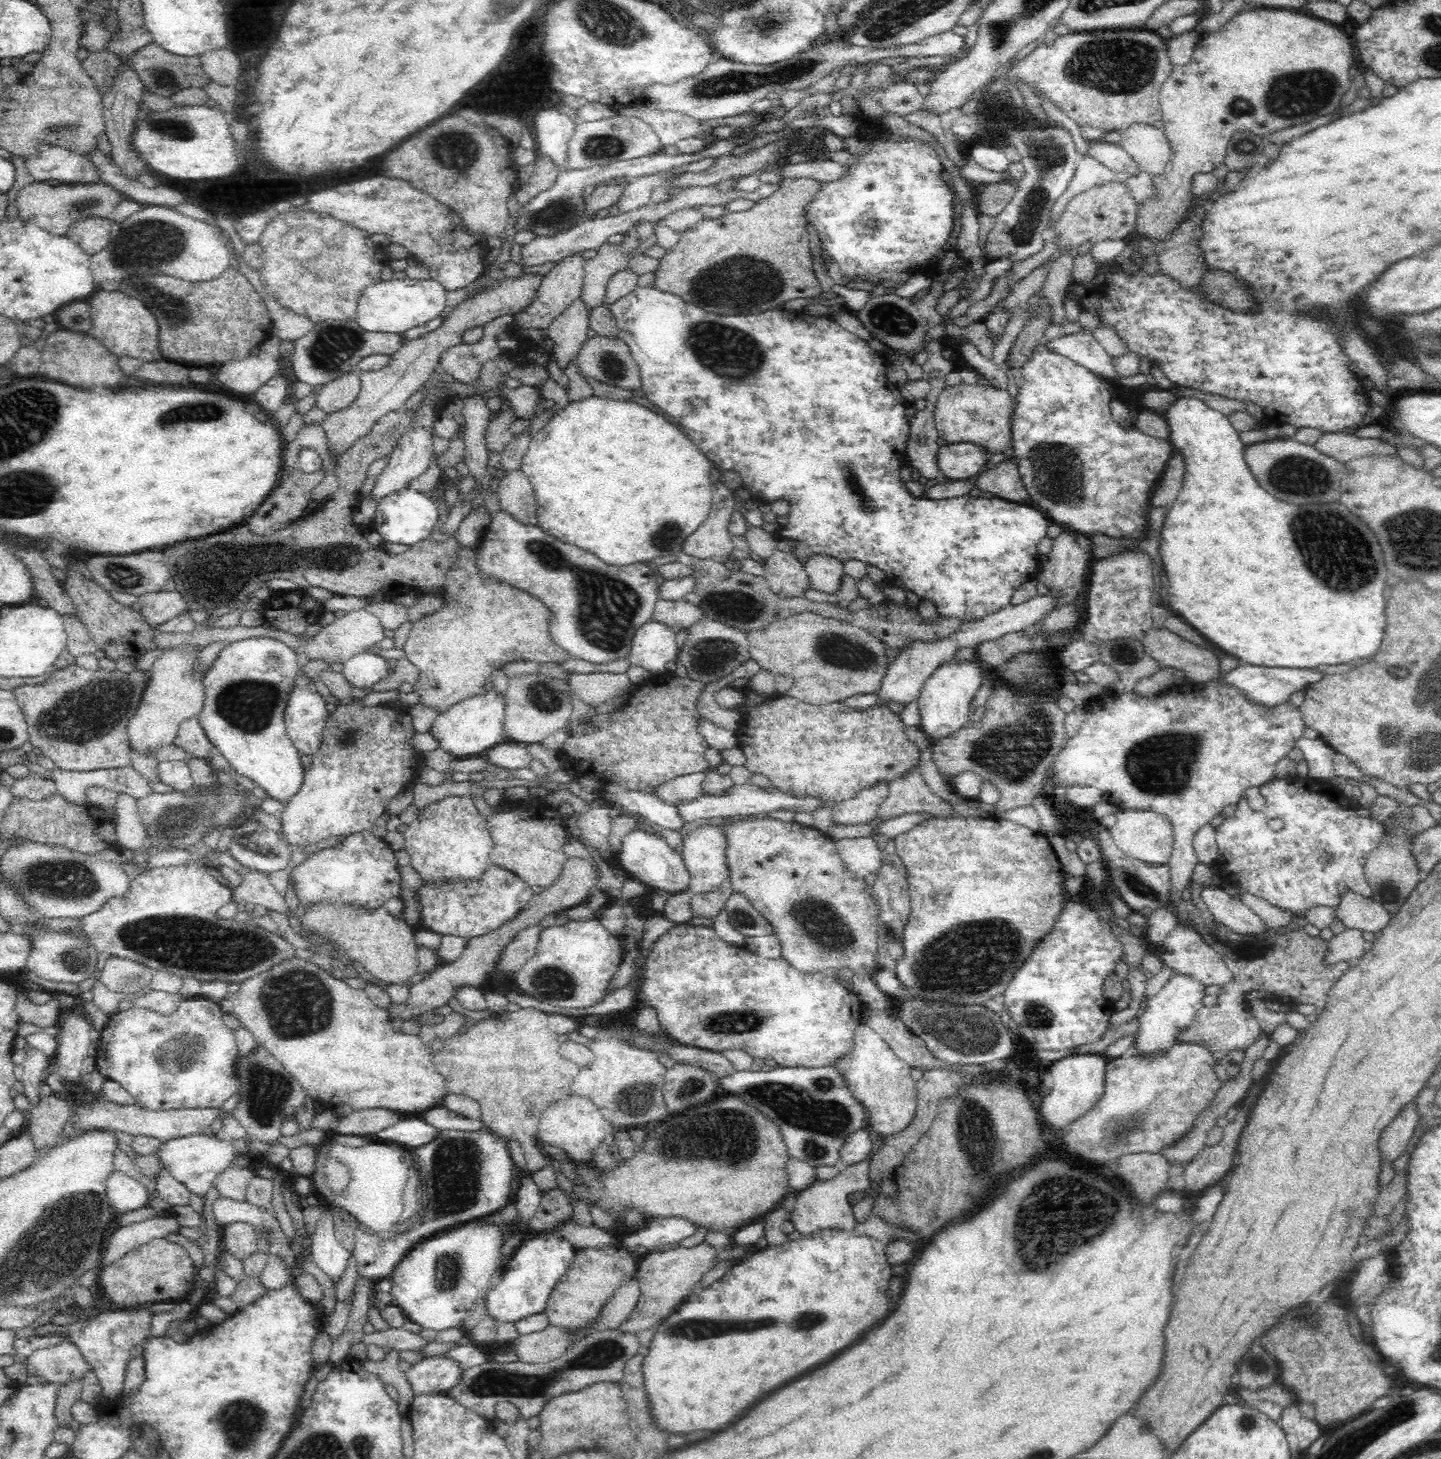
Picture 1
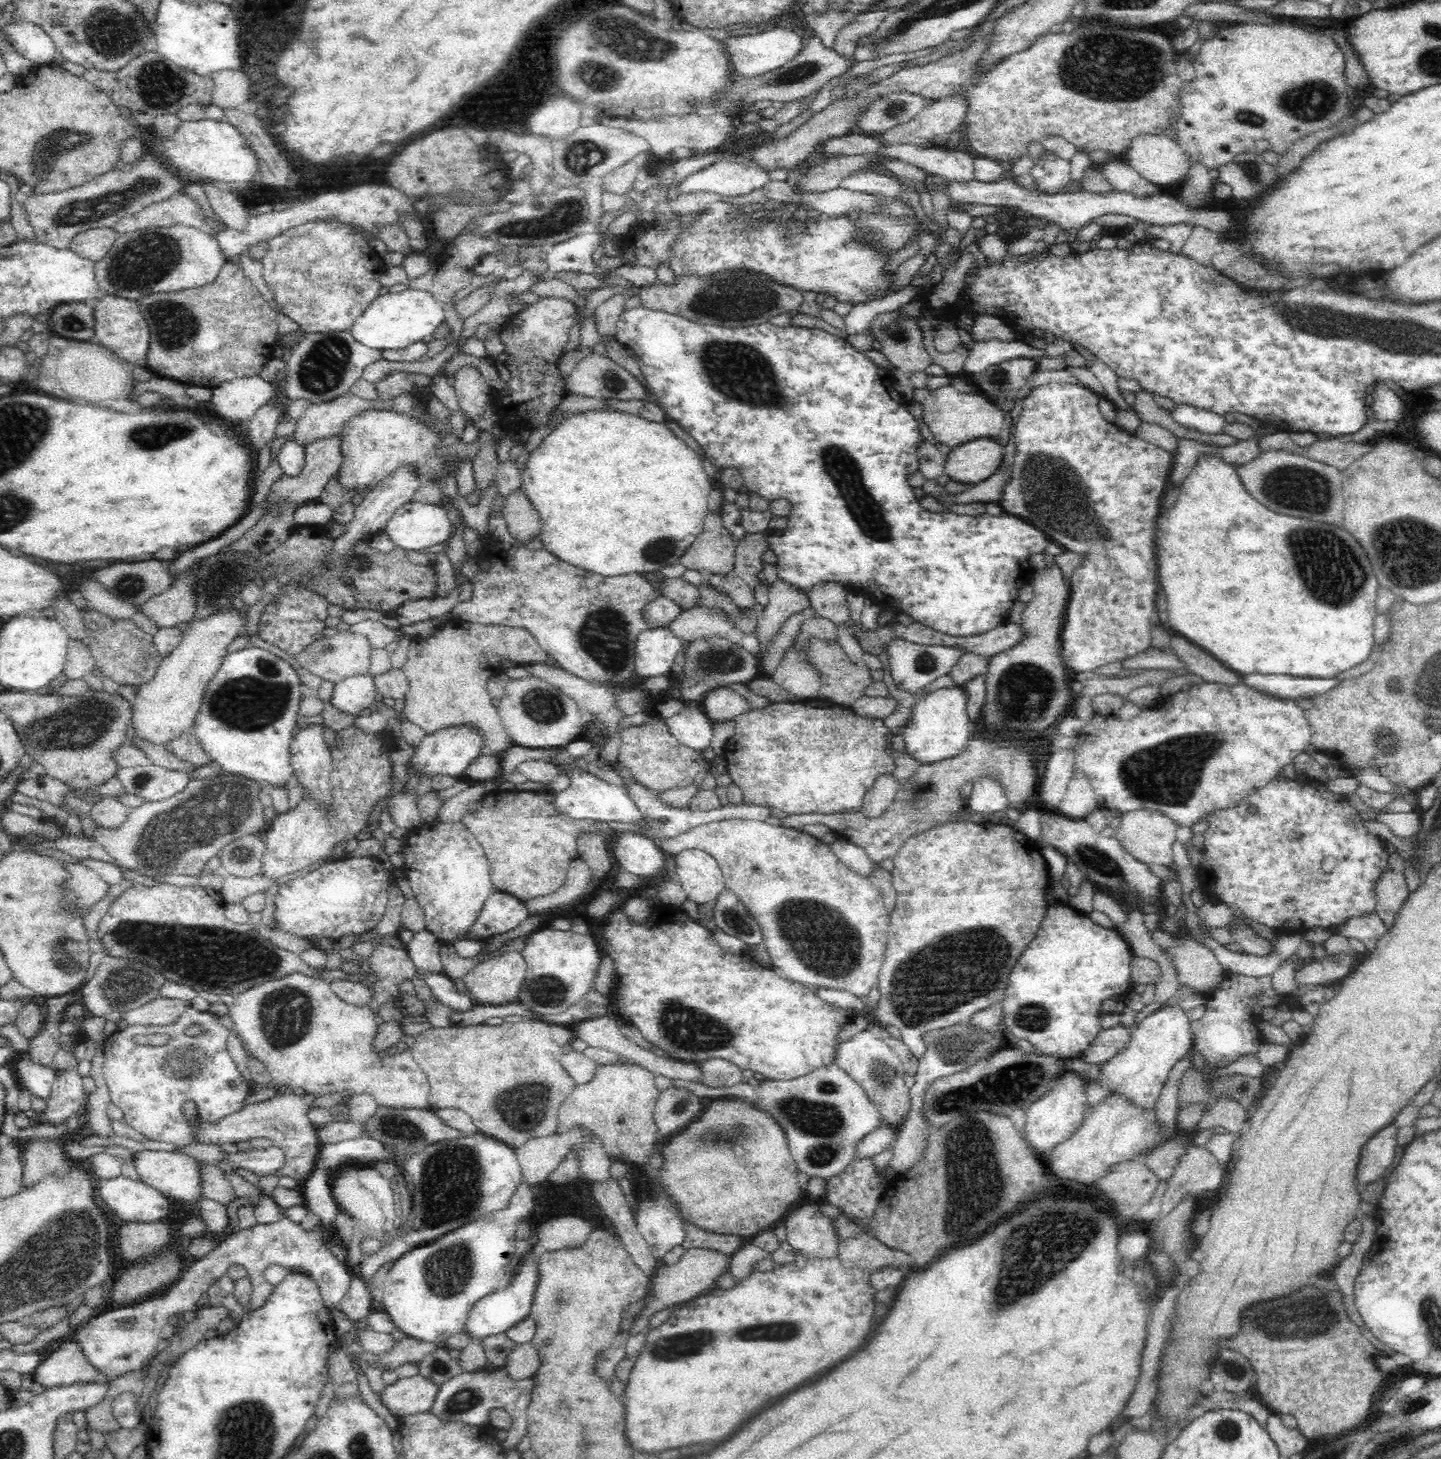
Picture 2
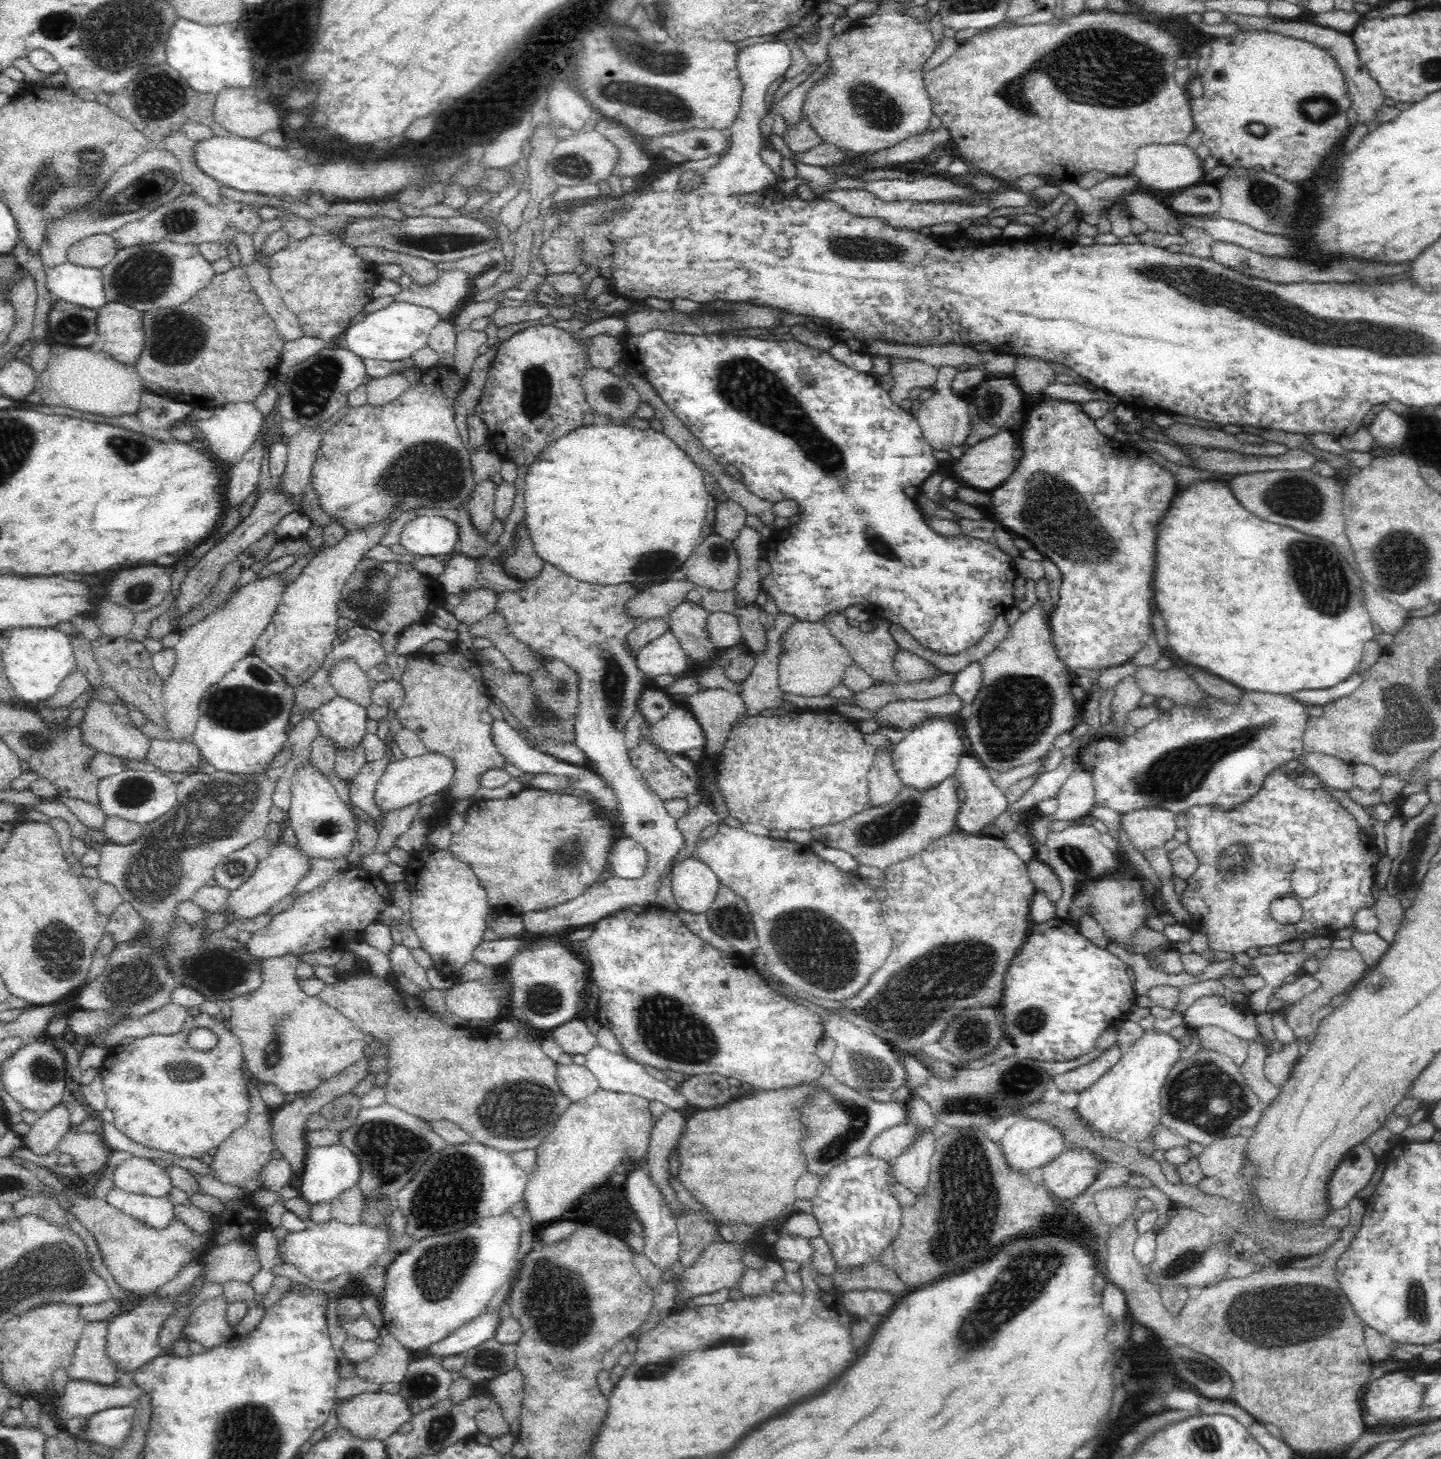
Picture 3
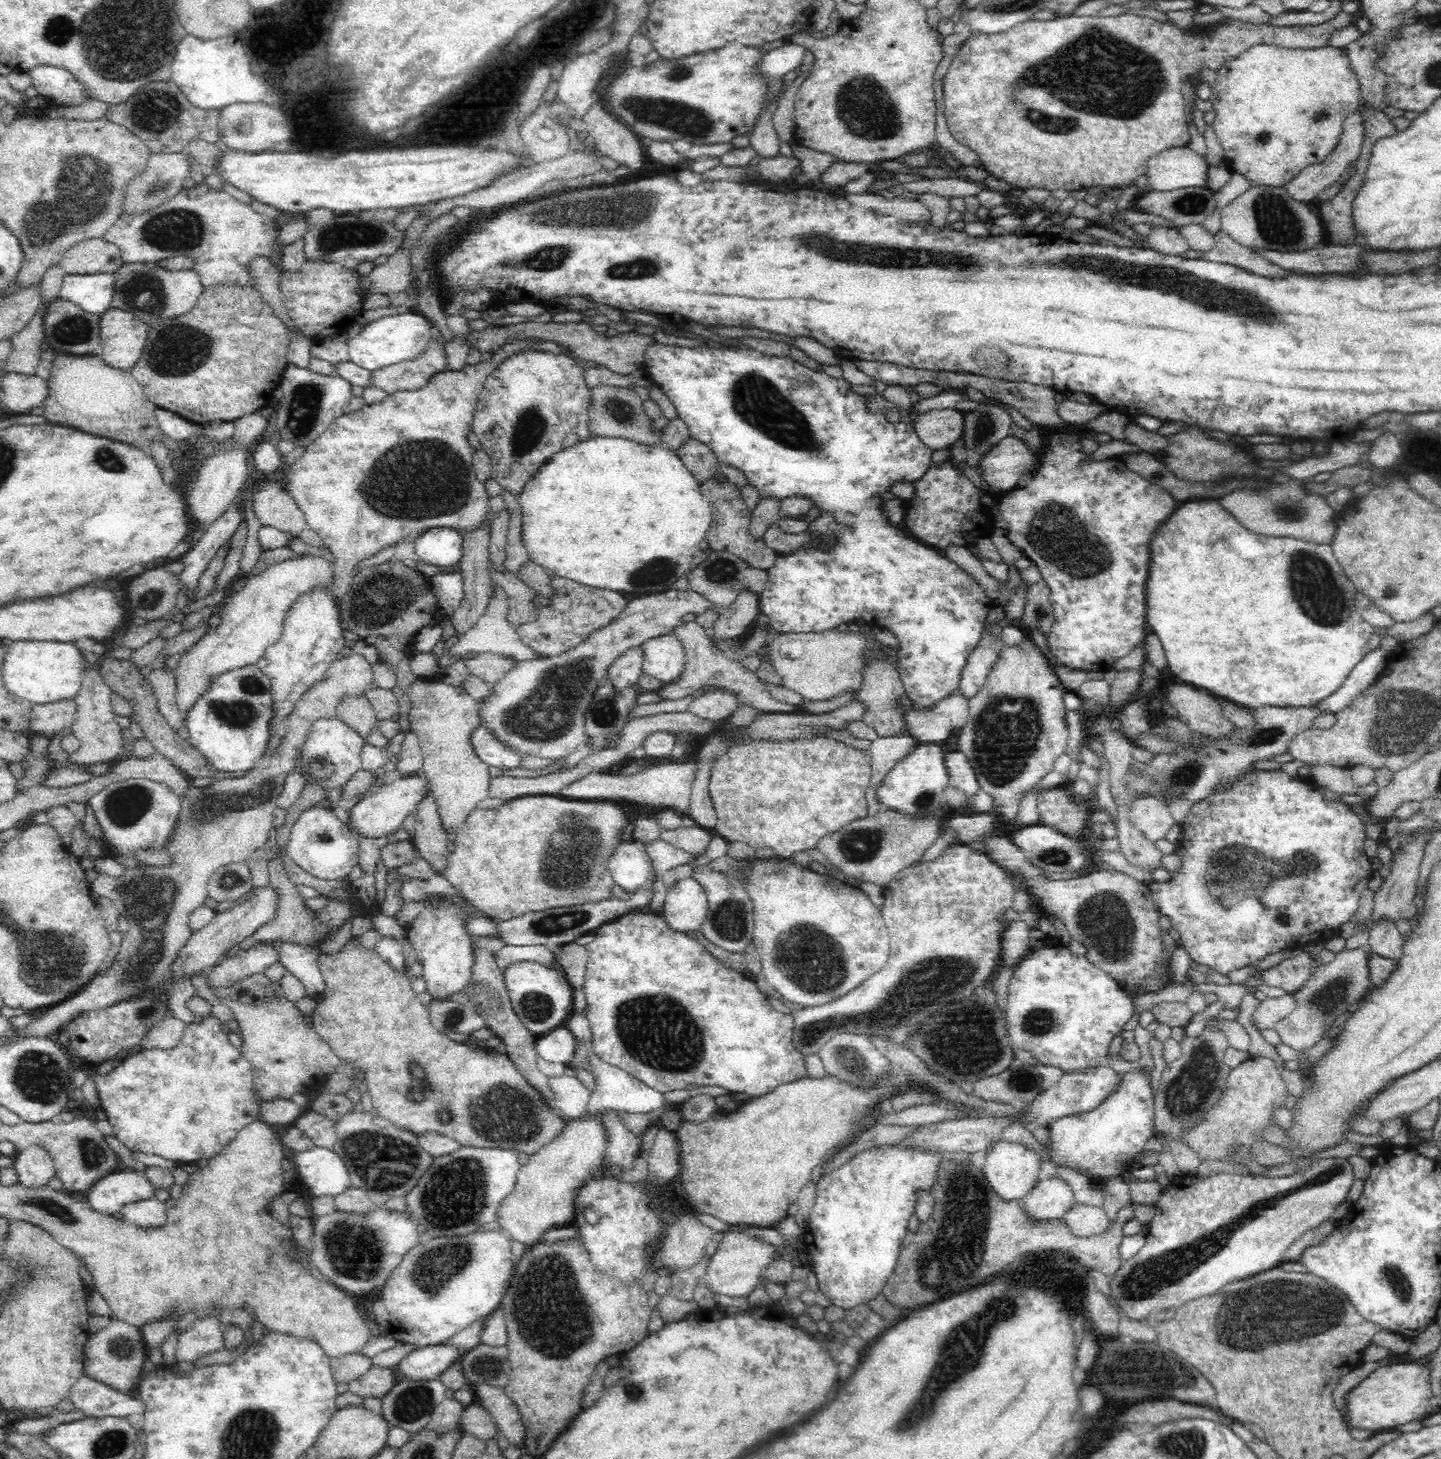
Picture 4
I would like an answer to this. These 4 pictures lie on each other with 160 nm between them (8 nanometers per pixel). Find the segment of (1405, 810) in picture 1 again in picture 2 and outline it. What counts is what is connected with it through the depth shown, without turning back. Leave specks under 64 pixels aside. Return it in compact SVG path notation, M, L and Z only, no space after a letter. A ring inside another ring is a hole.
M1386 866L1375 880L1374 890L1377 900L1375 912L1380 915L1384 925L1391 929L1396 915L1410 894L1403 871Z

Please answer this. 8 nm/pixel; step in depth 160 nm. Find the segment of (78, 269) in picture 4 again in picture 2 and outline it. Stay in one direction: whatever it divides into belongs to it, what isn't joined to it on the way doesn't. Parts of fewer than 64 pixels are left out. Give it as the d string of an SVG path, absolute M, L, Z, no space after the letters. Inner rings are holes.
M110 227L89 228L87 231L79 232L69 247L76 254L96 262L111 249L116 233Z

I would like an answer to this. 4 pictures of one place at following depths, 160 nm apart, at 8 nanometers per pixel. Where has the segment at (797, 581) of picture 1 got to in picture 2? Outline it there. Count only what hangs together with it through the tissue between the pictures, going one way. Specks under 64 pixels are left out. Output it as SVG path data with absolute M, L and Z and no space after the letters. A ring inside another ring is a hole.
M782 577L768 585L768 602L764 607L762 617L758 622L755 636L761 643L761 660L764 648L768 646L770 638L778 632L782 622L809 605L809 598L802 588Z

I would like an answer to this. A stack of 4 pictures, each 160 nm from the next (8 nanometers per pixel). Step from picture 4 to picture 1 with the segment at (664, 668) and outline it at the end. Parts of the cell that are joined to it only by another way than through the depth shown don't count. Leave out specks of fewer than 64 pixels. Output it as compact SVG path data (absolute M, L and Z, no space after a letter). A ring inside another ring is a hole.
M662 622L642 624L632 639L628 660L632 666L641 667L652 676L665 672L666 664L677 661L679 655L676 631Z

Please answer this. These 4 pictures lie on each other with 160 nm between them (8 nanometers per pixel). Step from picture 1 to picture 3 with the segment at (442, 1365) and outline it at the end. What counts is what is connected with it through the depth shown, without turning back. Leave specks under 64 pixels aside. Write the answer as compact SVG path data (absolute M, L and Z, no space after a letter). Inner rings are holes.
M373 1392L362 1393L350 1397L343 1402L338 1402L335 1406L338 1425L348 1427L354 1435L360 1437L376 1437L386 1440L388 1435L396 1432L401 1424L411 1420L412 1407L410 1401L400 1392Z

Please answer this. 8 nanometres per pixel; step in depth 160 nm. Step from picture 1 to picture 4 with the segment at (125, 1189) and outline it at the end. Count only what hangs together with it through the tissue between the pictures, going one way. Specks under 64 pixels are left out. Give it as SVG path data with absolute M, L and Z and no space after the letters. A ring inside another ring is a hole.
M156 1197L124 1203L119 1213L140 1227L161 1227L170 1215L165 1202L160 1202Z

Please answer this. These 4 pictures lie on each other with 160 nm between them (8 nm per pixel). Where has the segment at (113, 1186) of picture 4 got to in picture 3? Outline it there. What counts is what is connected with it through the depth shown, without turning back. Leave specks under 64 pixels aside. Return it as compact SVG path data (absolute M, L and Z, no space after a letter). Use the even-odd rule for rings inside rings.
M132 1155L114 1172L110 1183L132 1193L167 1198L174 1190L171 1172L151 1158Z

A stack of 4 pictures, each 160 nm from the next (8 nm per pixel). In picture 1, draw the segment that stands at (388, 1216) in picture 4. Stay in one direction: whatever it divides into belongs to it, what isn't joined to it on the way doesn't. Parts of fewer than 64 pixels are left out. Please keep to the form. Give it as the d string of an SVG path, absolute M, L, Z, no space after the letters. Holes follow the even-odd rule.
M128 1308L102 1312L97 1317L70 1324L70 1326L56 1326L56 1324L42 1324L34 1330L36 1336L46 1336L50 1333L66 1331L70 1341L82 1351L91 1369L102 1386L103 1398L116 1398L123 1394L126 1368L129 1361L129 1351L140 1339L150 1331L150 1320L153 1313L149 1309Z

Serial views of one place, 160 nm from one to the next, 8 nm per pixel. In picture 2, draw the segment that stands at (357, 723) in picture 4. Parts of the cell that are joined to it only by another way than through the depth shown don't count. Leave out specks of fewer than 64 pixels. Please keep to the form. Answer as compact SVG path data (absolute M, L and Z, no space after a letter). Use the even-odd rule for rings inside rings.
M342 626L333 631L327 631L324 638L314 640L310 646L306 646L296 656L292 656L292 660L296 660L303 670L316 674L323 681L328 680L338 684L345 676L352 673L367 673L372 650L367 634L353 632L350 628Z

